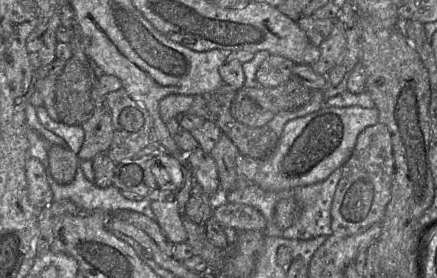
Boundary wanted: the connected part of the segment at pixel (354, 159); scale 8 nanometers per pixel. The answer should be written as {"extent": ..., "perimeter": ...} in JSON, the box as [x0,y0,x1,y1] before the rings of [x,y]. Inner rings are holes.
{"extent":[331,122,395,236],"perimeter":[[[380,122],[358,136],[355,148],[342,167],[342,177],[331,208],[333,235],[354,236],[382,223],[392,196],[395,160],[391,134]]]}

